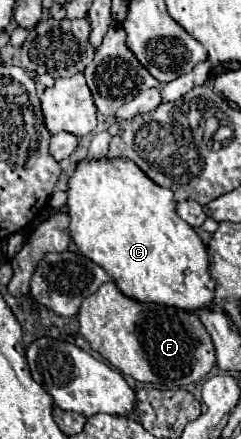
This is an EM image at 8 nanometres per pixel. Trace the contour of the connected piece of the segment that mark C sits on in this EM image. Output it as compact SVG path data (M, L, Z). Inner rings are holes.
M88 158L76 164L68 178L70 234L78 252L102 266L116 286L138 302L178 306L182 310L212 308L214 280L208 272L208 254L200 236L178 214L174 194L152 182L130 158Z

